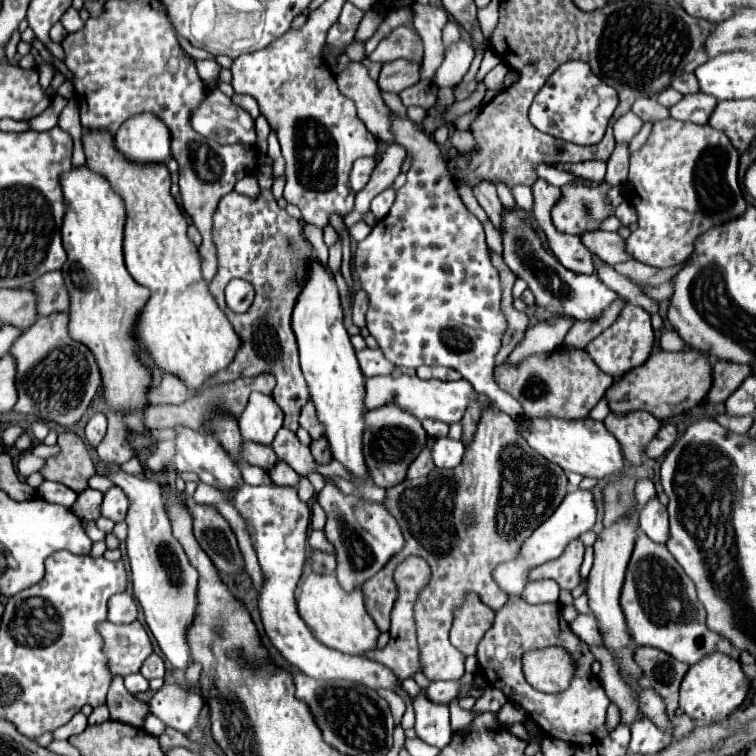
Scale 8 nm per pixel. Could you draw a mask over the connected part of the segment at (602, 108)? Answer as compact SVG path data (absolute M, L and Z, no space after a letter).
M569 61L561 65L545 83L545 87L533 99L529 109L531 123L549 135L575 143L593 145L601 141L607 123L617 107L617 91L603 83L585 61Z

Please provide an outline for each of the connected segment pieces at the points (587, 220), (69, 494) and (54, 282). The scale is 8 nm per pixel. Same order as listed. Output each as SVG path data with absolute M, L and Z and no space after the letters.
M577 177L571 185L563 187L563 197L557 201L557 205L551 211L551 219L553 225L563 231L563 233L571 233L571 235L581 235L585 229L593 229L597 231L599 223L609 215L609 203L607 203L607 189L605 183L595 185L589 183L581 177Z
M43 481L39 485L39 497L49 501L49 503L57 503L57 505L63 505L67 509L73 507L75 499L77 499L77 493L71 491L69 487L61 485L61 483L53 483L53 481Z
M61 271L45 273L45 277L39 277L35 281L33 291L37 293L39 315L51 315L51 313L61 313L69 309L67 287Z

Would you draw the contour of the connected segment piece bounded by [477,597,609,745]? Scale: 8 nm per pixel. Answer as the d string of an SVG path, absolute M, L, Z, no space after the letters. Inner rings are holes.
M509 597L507 605L501 611L497 611L493 627L481 639L477 659L489 685L501 689L507 695L507 699L523 707L527 717L533 719L539 725L539 729L549 737L567 741L571 745L595 745L607 737L609 697L601 687L597 675L591 673L593 655L589 651L589 645L575 637L575 633L563 621L559 603L527 605L521 597ZM545 647L561 647L575 661L575 675L571 679L569 689L563 693L541 693L533 689L523 675L521 657L527 651Z

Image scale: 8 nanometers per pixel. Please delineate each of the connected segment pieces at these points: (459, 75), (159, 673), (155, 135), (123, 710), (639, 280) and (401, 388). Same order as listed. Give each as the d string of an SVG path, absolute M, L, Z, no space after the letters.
M459 39L457 43L445 47L443 63L439 65L435 73L435 85L437 87L455 87L465 77L471 61L475 57L475 49L471 43Z
M151 653L143 665L141 665L141 673L147 677L147 679L155 679L155 677L163 677L165 675L165 665L161 661L161 657L157 653Z
M151 113L131 117L115 135L117 151L135 165L159 165L171 157L169 129Z
M121 675L113 677L113 683L111 683L109 693L107 693L107 707L109 707L111 719L121 721L121 723L129 723L133 727L141 727L143 717L149 713L145 709L145 703L139 701L137 697L133 697L125 689Z
M631 259L624 263L614 265L614 269L628 277L635 284L660 285L671 279L677 272L687 264L687 261L681 265L670 268L656 268L640 263Z
M387 375L387 377L371 377L365 383L367 395L365 395L365 407L367 409L377 409L387 403L395 403L401 409L413 413L417 419L439 419L445 423L459 423L463 419L465 409L469 407L475 389L465 381L421 381L419 377L409 377L409 375Z

